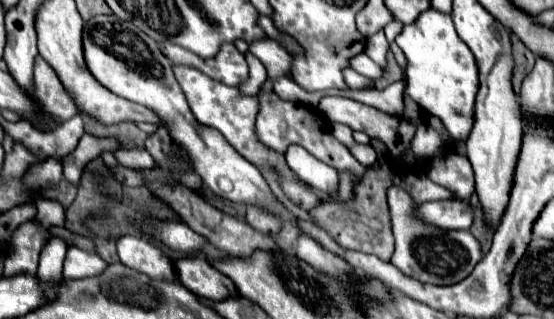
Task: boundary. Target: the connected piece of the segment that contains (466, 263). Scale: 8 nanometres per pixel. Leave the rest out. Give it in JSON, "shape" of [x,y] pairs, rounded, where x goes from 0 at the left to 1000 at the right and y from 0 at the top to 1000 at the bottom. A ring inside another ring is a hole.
{"shape":[[[726,586],[700,592],[706,705],[715,743],[715,787],[708,831],[718,837],[733,868],[755,875],[776,893],[819,893],[841,875],[859,824],[870,812],[866,755],[848,724],[801,724],[755,680],[755,636]]]}

